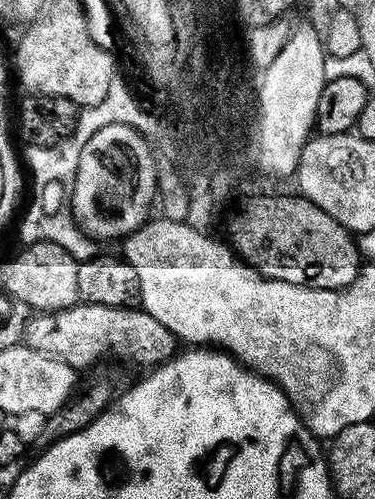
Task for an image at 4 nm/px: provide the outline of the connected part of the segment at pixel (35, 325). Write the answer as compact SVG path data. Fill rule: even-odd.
M76 303L71 308L56 310L55 312L40 312L27 319L24 331L24 343L32 350L40 350L45 356L56 358L75 370L90 368L101 362L105 356L115 356L126 364L135 364L141 370L153 370L176 355L176 338L152 314L142 311L141 307L109 308L95 304Z

